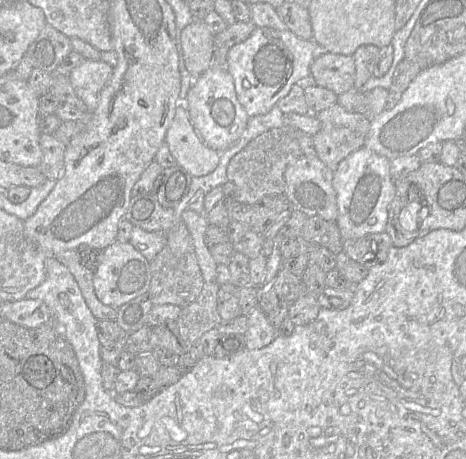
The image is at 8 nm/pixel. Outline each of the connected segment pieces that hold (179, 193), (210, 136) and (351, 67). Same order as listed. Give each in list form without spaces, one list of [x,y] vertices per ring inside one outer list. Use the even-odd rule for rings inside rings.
[[[178,164],[163,169],[162,175],[154,183],[151,193],[166,208],[175,209],[187,196],[191,187],[192,176]]]
[[[211,66],[195,78],[186,101],[196,135],[220,155],[234,146],[247,128],[249,116],[237,98],[233,77],[226,67]]]
[[[318,51],[310,67],[310,76],[316,85],[332,90],[336,95],[350,91],[354,86],[355,64],[352,55]]]

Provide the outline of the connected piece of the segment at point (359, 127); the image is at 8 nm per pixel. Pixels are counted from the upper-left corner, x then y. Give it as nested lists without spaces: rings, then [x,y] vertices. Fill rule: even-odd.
[[[338,102],[316,114],[320,121],[319,131],[312,136],[317,157],[335,172],[338,164],[349,154],[364,146],[369,132],[371,116],[367,113],[351,112]]]

